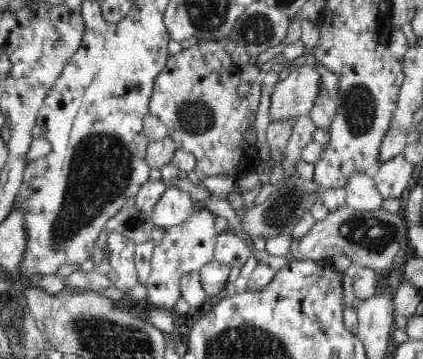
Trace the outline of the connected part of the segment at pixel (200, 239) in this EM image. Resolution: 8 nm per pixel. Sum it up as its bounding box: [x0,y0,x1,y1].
[145,209,217,313]

